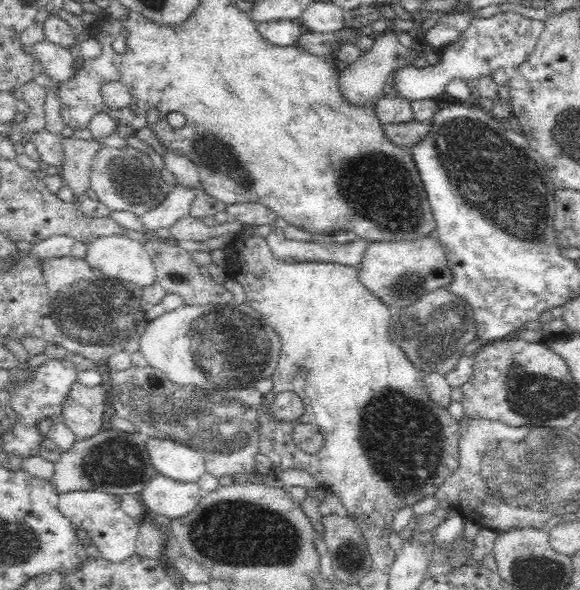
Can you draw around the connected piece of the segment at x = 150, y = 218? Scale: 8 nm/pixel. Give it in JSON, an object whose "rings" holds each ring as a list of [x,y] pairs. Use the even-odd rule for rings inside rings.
{"rings":[[[175,185],[157,208],[140,216],[145,228],[148,228],[149,232],[159,230],[159,228],[169,229],[173,222],[190,214],[190,205],[202,190],[202,188],[186,188]]]}

